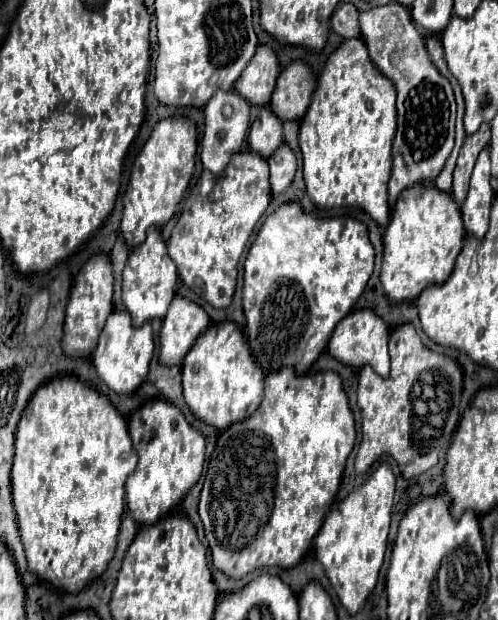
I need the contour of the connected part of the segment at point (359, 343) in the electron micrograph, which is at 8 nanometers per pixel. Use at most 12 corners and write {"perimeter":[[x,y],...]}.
{"perimeter":[[372,309],[348,313],[328,341],[344,365],[390,371],[390,329]]}

